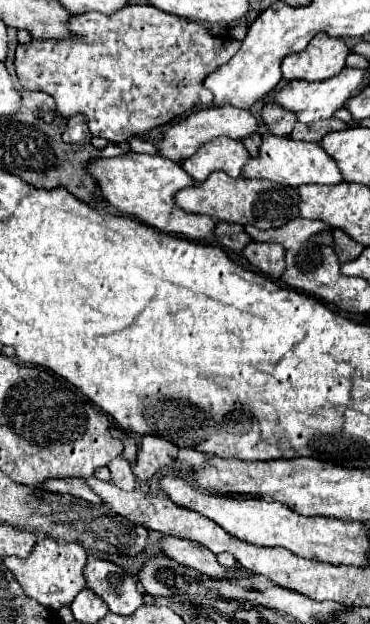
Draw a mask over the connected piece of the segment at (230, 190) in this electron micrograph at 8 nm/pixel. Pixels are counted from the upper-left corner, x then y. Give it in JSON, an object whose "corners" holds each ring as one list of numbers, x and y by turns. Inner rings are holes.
{"corners":[[214,172,206,182,184,188,174,198,178,206,186,212,208,214,214,220,252,224,260,230,278,228,298,216,298,190,290,186,280,186,270,180,248,180,248,178,230,178,226,172]]}

